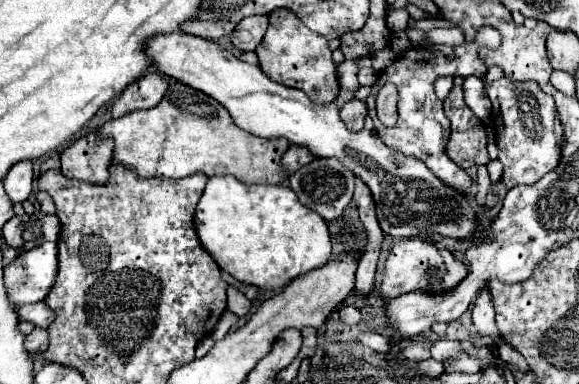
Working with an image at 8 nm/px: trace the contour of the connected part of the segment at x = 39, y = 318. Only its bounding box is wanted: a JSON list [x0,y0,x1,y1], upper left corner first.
[17,301,55,329]

